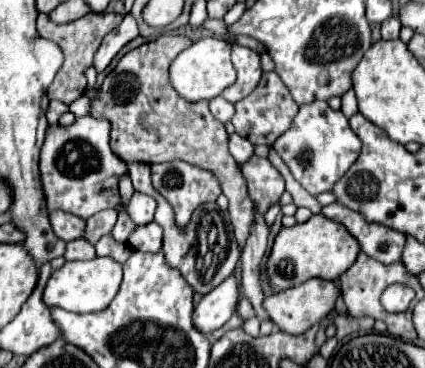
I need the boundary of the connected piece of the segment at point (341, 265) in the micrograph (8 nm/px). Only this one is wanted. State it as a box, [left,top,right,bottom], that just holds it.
[265,215,359,291]

